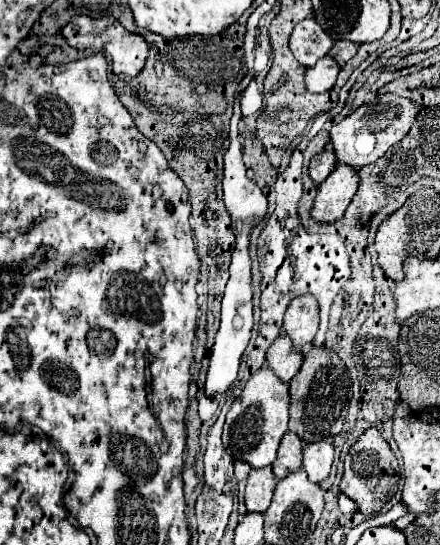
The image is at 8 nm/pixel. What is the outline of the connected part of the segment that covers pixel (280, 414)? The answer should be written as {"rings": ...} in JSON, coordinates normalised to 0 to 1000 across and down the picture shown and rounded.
{"rings":[[[595,672],[555,705],[550,723],[527,738],[514,760],[514,778],[509,778],[509,796],[505,796],[514,829],[532,844],[564,848],[573,859],[614,855],[627,844],[636,804],[655,789],[655,741],[659,741],[655,705],[627,694],[627,686],[618,686],[609,672]]]}

